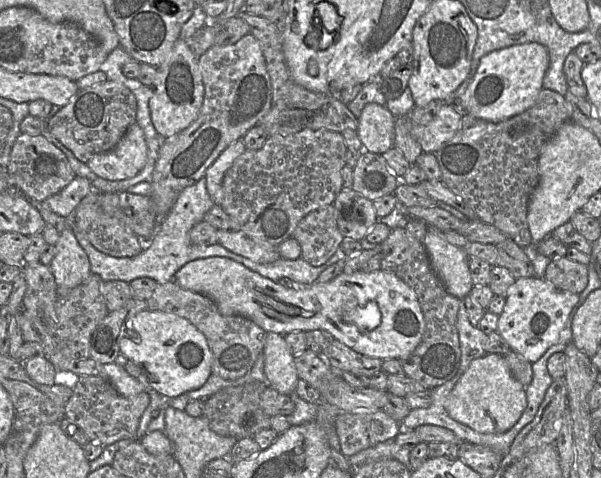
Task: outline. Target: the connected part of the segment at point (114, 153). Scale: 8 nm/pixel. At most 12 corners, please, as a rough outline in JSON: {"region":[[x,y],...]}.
{"region":[[134,123],[112,149],[87,165],[119,181],[145,166],[144,132]]}

